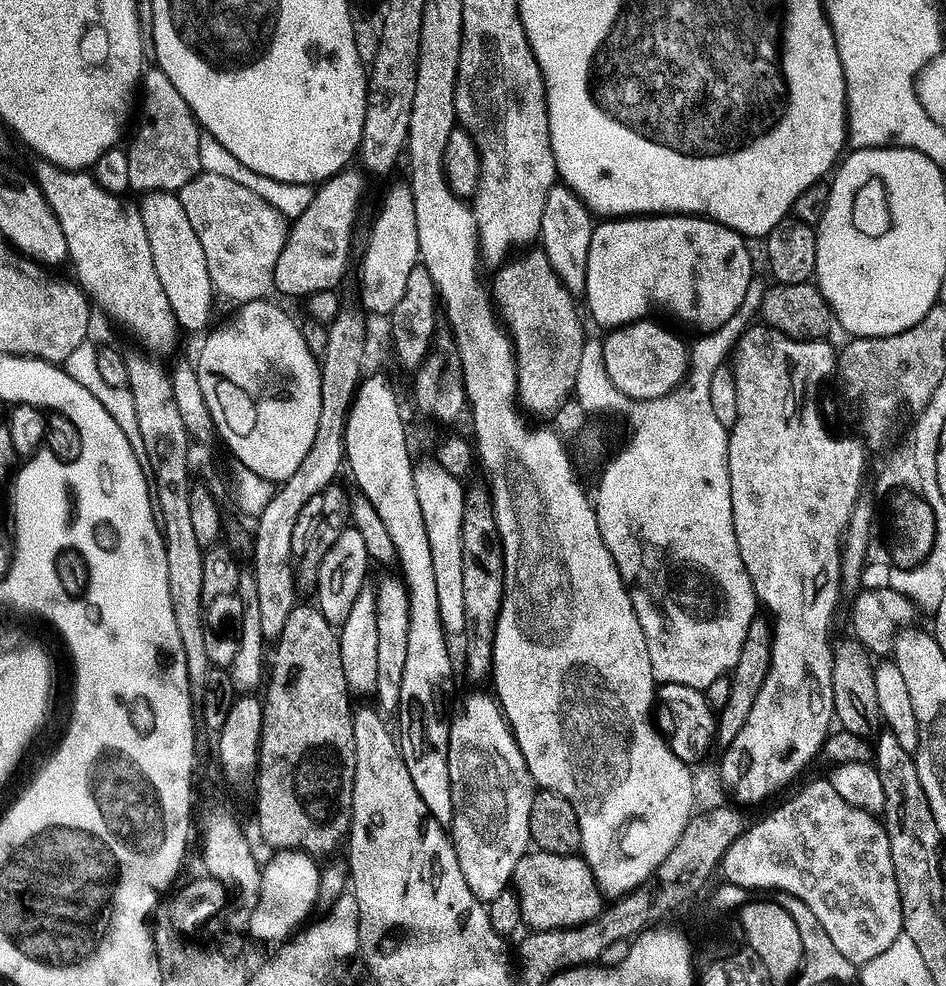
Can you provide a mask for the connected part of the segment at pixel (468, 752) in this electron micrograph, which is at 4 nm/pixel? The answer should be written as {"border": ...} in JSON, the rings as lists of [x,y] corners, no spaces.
{"border":[[[478,692],[470,695],[460,712],[453,715],[449,732],[448,762],[451,792],[454,794],[454,818],[450,825],[450,835],[470,890],[482,902],[491,902],[510,888],[518,870],[518,862],[522,862],[522,858],[530,851],[530,810],[538,785],[526,766],[522,750],[516,747],[515,732],[504,719],[499,703],[491,693],[488,695]]]}

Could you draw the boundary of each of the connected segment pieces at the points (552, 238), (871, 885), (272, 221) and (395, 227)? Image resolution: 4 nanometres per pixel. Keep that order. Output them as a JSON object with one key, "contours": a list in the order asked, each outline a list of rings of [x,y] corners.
{"contours":[[[[553,186],[546,198],[546,214],[542,214],[539,243],[546,258],[550,258],[550,266],[554,266],[558,278],[576,298],[583,297],[586,290],[593,227],[594,217],[582,201],[567,186]]],[[[831,779],[816,780],[810,783],[800,795],[788,800],[781,806],[777,812],[769,814],[765,820],[760,820],[749,827],[748,832],[742,838],[738,838],[738,842],[734,842],[734,846],[730,846],[730,850],[726,850],[724,862],[722,865],[722,876],[724,872],[724,880],[734,887],[742,887],[752,894],[775,894],[784,893],[792,895],[796,899],[800,899],[814,912],[818,922],[822,924],[822,929],[826,930],[826,934],[830,936],[834,947],[852,964],[863,966],[874,962],[874,958],[882,958],[882,954],[886,954],[886,950],[890,950],[890,946],[894,946],[894,942],[898,942],[898,938],[904,935],[904,923],[902,922],[902,902],[898,894],[898,878],[894,874],[894,858],[890,858],[890,838],[888,831],[884,829],[883,823],[873,813],[865,812],[863,808],[855,808],[850,806],[850,802],[846,802],[846,798],[842,798],[838,794],[838,790],[834,789]]],[[[204,172],[195,176],[178,195],[190,217],[190,226],[194,226],[194,234],[198,234],[198,242],[202,242],[202,250],[206,250],[213,289],[219,295],[221,292],[226,299],[233,300],[233,305],[236,306],[265,299],[269,295],[267,292],[273,291],[275,268],[288,240],[289,221],[244,186],[238,186],[236,182],[230,182],[228,178],[222,178],[218,174]]],[[[404,184],[387,194],[370,232],[360,274],[360,290],[365,308],[380,316],[390,316],[406,294],[410,274],[419,267],[419,257],[415,198],[411,187]]]]}

